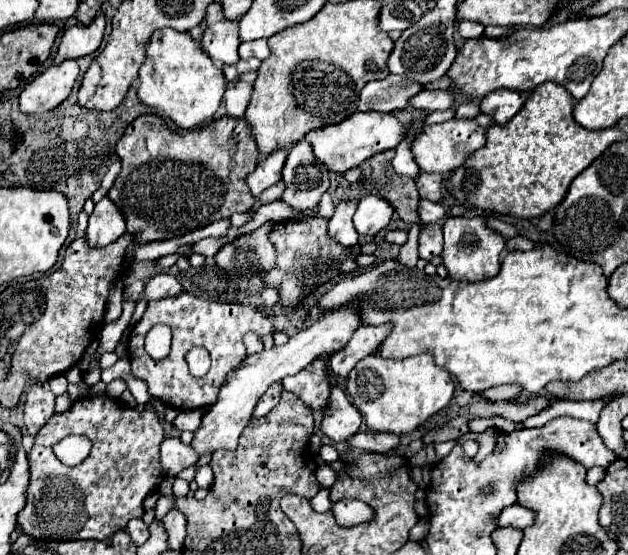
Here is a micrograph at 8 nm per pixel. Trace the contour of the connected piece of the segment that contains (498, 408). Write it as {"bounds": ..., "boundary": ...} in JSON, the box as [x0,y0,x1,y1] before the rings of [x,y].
{"bounds":[468,398,548,422],"boundary":[[[532,398],[526,404],[510,404],[510,402],[494,402],[494,404],[472,404],[468,408],[470,418],[484,418],[484,416],[502,416],[512,422],[524,422],[526,418],[538,414],[548,404],[546,398]]]}

